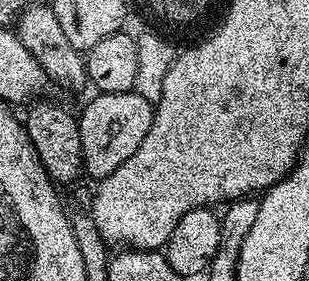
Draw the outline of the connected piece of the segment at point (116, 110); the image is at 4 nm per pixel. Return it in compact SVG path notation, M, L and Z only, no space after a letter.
M135 90L119 92L118 94L101 92L93 95L93 97L93 100L85 106L84 113L79 113L78 116L82 140L81 152L84 155L85 161L112 160L111 162L119 162L130 158L130 154L134 154L134 150L138 150L142 138L146 138L146 134L150 130L152 113L154 111L153 101L142 98Z

